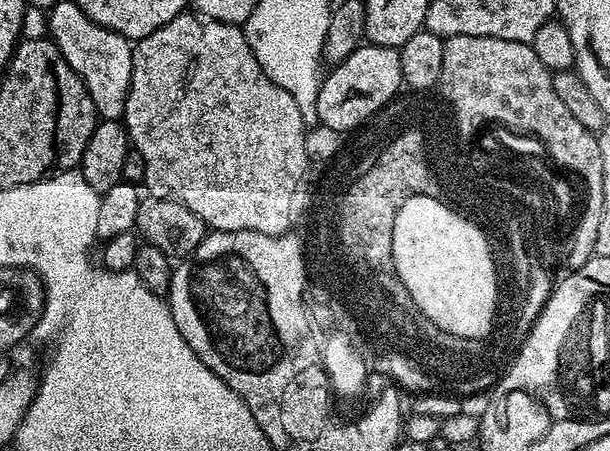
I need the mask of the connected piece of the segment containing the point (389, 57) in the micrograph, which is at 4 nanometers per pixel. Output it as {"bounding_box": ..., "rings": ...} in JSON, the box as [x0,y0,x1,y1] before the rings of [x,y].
{"bounding_box":[317,44,403,130],"rings":[[[362,44],[339,65],[330,67],[331,75],[319,84],[317,116],[331,130],[355,130],[372,119],[379,110],[390,107],[395,93],[403,86],[401,56],[393,46]]]}

